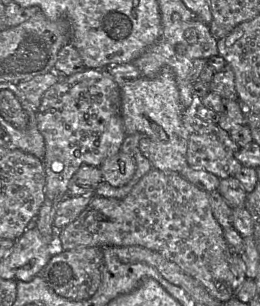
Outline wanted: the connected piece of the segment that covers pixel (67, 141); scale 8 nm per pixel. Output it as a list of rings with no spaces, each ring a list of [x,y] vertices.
[[[84,69],[53,84],[42,96],[36,114],[36,122],[45,142],[42,159],[45,172],[44,202],[38,212],[36,228],[42,236],[53,236],[56,232],[53,221],[60,202],[67,197],[68,183],[81,165],[100,167],[109,157],[120,151],[125,133],[121,118],[121,88],[104,70]]]

